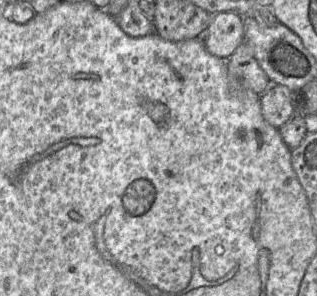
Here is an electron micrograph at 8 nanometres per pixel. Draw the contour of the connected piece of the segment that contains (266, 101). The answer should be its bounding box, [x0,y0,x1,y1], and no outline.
[260,85,296,128]

